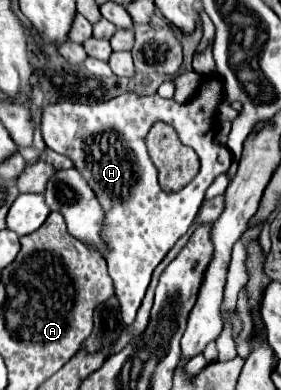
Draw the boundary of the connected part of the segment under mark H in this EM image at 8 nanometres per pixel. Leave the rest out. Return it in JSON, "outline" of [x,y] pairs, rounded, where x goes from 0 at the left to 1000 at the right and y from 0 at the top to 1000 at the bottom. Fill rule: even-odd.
{"outline":[[[733,195],[690,246],[655,267],[577,256],[562,241],[491,246],[448,236],[384,262],[206,262],[149,277],[142,328],[164,374],[263,415],[263,431],[306,456],[370,538],[356,605],[377,626],[384,703],[406,718],[448,836],[463,836],[484,815],[484,795],[505,779],[548,687],[698,559],[733,482],[826,421],[819,385],[762,364],[769,323],[783,313],[776,272],[790,256],[790,200]],[[548,313],[591,313],[616,323],[637,359],[676,374],[712,405],[705,451],[641,492],[591,497],[562,472],[562,436],[548,431],[548,415],[534,415],[534,395],[520,385],[520,344]]]}

